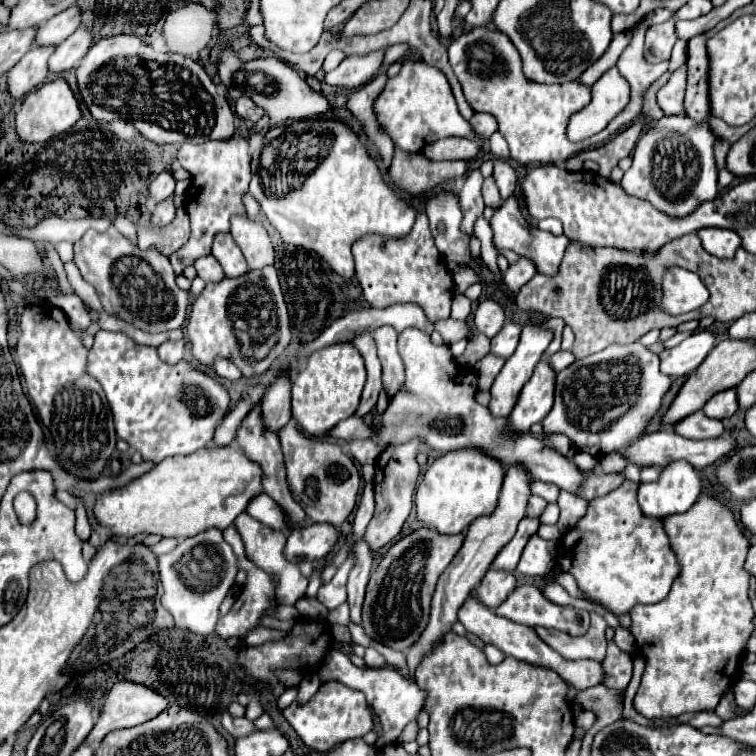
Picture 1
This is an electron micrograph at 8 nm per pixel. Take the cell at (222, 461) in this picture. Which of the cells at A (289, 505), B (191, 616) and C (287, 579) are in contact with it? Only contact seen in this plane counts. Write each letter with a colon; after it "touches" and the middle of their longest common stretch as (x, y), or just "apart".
A: touches (254, 462)
B: touches (202, 531)
C: touches (237, 516)

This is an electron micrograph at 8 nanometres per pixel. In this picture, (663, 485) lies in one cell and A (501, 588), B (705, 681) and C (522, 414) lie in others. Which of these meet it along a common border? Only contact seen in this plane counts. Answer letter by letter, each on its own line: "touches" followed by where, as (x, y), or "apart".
A: apart
B: touches (684, 511)
C: apart

